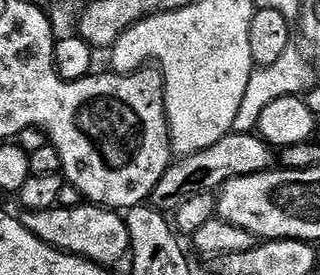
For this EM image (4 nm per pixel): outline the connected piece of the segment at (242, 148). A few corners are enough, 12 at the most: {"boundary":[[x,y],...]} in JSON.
{"boundary":[[256,132],[174,160],[152,204],[176,207],[236,177],[264,173],[274,150]]}

